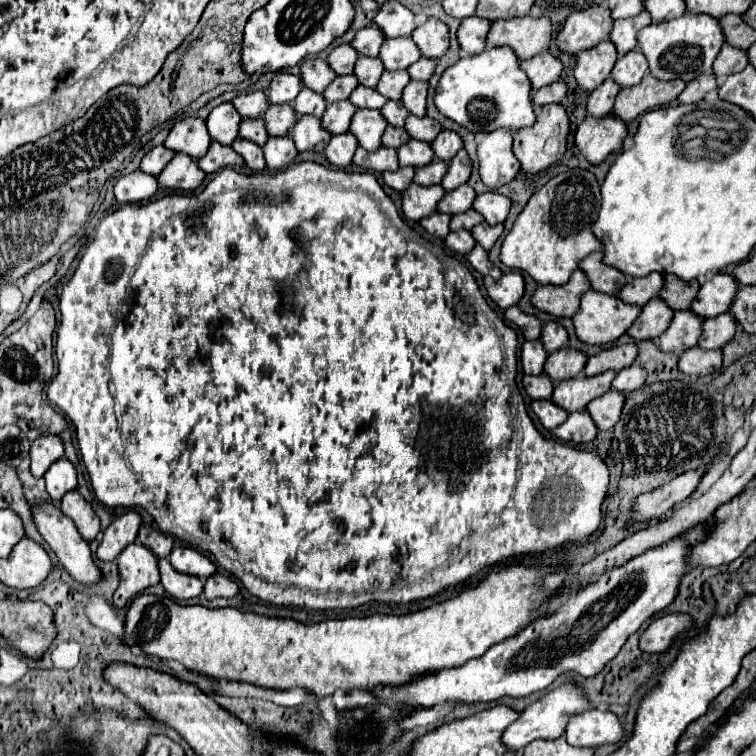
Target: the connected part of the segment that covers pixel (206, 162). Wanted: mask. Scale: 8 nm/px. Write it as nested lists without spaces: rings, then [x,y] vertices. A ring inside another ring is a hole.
[[[212,142],[206,156],[202,156],[198,160],[198,166],[206,174],[214,174],[214,172],[218,172],[218,170],[222,170],[226,166],[242,166],[242,164],[244,164],[242,156],[238,156],[232,146],[222,146],[218,142]]]

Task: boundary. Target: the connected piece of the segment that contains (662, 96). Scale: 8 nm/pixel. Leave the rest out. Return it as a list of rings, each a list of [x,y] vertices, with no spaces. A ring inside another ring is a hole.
[[[646,74],[642,78],[642,82],[636,84],[634,88],[620,90],[620,94],[616,96],[614,114],[618,118],[622,118],[624,122],[630,122],[656,106],[672,104],[678,98],[678,94],[684,90],[684,86],[686,86],[686,82],[682,82],[682,80],[662,82],[662,80],[656,80],[654,76]]]

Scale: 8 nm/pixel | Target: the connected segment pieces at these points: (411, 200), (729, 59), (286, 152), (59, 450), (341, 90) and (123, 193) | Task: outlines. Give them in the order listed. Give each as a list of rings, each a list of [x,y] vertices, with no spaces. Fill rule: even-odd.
[[[412,184],[404,194],[402,194],[402,210],[404,216],[410,220],[422,220],[430,214],[434,214],[438,210],[438,202],[442,200],[442,196],[446,194],[446,190],[438,184],[430,186],[430,188],[422,188],[420,184]]]
[[[724,44],[718,58],[714,60],[714,74],[716,78],[726,78],[730,74],[742,72],[746,68],[748,60],[746,60],[746,52],[742,52],[740,48],[734,48],[730,44]]]
[[[288,136],[270,138],[264,144],[264,158],[266,158],[266,164],[270,170],[286,168],[288,164],[294,162],[296,156],[298,156],[298,150],[294,148],[294,142]]]
[[[52,434],[40,436],[38,440],[32,442],[32,448],[30,448],[30,460],[32,460],[30,472],[36,478],[42,478],[46,470],[62,456],[64,456],[64,446],[60,436],[52,436]]]
[[[346,74],[346,76],[336,76],[334,82],[322,92],[322,96],[326,98],[328,104],[332,102],[340,102],[340,100],[346,100],[352,90],[358,86],[358,78],[354,74]]]
[[[134,170],[116,182],[114,194],[120,204],[130,204],[152,198],[156,194],[156,188],[158,188],[156,176],[144,174],[142,170]]]

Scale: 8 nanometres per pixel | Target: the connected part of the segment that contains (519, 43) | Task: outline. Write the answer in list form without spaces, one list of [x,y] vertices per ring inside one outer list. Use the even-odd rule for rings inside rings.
[[[546,16],[496,20],[488,32],[490,46],[510,46],[520,60],[532,58],[544,50],[552,40],[552,22]]]

